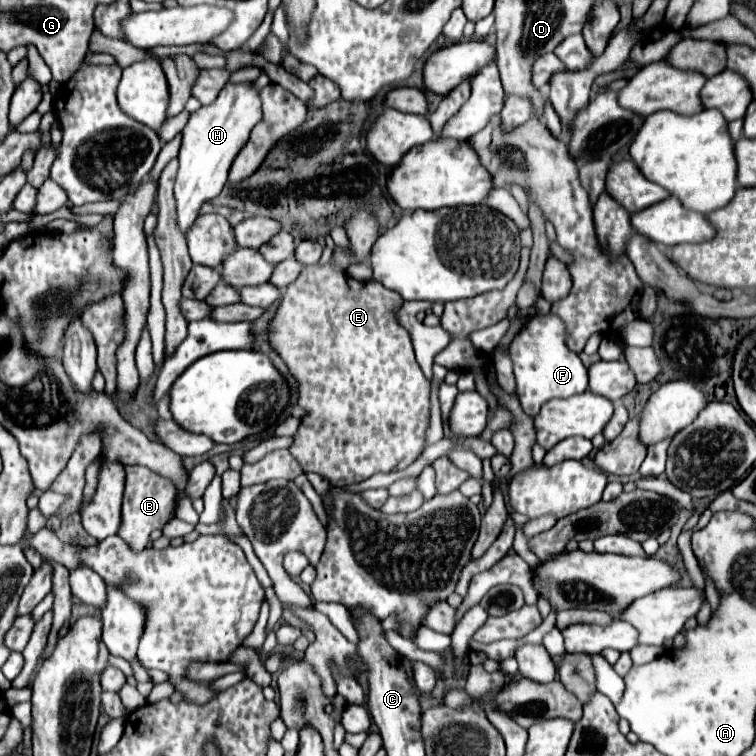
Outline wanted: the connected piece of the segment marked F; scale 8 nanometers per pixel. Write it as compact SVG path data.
M552 312L546 316L536 314L522 326L510 344L510 358L514 364L518 400L522 404L522 410L532 418L538 416L542 404L548 400L570 398L588 390L588 370L584 368L578 354L568 348L564 324Z

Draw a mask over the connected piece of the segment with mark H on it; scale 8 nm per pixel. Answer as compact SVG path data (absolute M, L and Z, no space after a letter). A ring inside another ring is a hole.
M250 82L226 84L214 104L202 106L194 114L190 114L188 124L182 130L182 146L178 154L180 168L174 186L176 220L182 234L186 234L192 228L194 220L200 216L202 204L206 204L222 192L232 160L242 150L250 136L250 130L260 122L260 118L262 110L258 90L254 90Z

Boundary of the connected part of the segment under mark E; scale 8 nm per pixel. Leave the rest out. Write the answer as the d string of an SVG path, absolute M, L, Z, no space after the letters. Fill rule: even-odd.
M362 206L362 208L354 210L354 214L350 216L350 220L346 222L344 228L346 228L350 246L348 248L334 246L334 256L332 256L332 260L328 264L324 264L324 266L320 266L320 264L306 266L302 270L302 274L298 276L298 280L286 288L284 298L282 298L282 302L278 306L278 312L274 316L272 330L270 330L270 344L284 358L284 362L288 364L288 368L292 370L292 374L296 376L296 380L300 382L300 400L298 400L298 404L308 412L302 418L302 424L300 424L300 428L298 428L298 432L294 436L294 446L290 448L290 452L302 464L304 472L316 472L316 474L328 478L328 482L332 486L356 484L356 482L362 482L362 480L374 476L376 472L404 470L406 466L410 466L422 454L424 444L426 444L426 430L430 426L430 382L426 380L426 376L422 374L422 370L420 370L420 366L418 366L418 362L414 358L414 350L412 350L412 342L410 342L408 330L398 322L398 310L400 310L400 306L402 306L404 300L394 290L384 288L376 280L360 282L360 280L354 280L354 278L350 278L346 274L346 270L352 264L370 258L370 250L372 250L376 238L380 236L380 222L378 222L378 218L376 218L376 214L374 214L374 210L370 206Z

